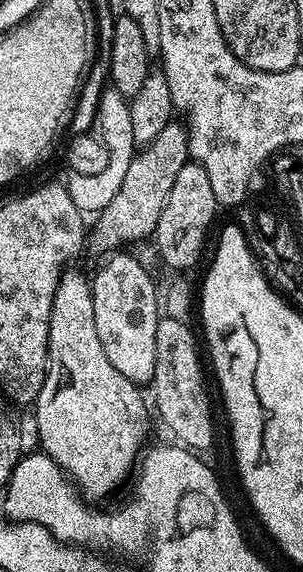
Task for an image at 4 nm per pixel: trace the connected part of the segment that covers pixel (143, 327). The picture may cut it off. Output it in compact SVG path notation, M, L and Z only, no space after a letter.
M117 251L106 256L105 266L97 274L92 274L95 331L99 331L99 343L103 343L103 352L115 371L119 371L123 379L131 379L134 385L145 387L155 375L155 327L159 316L159 297L157 301L157 285L152 275L129 253L132 252Z

